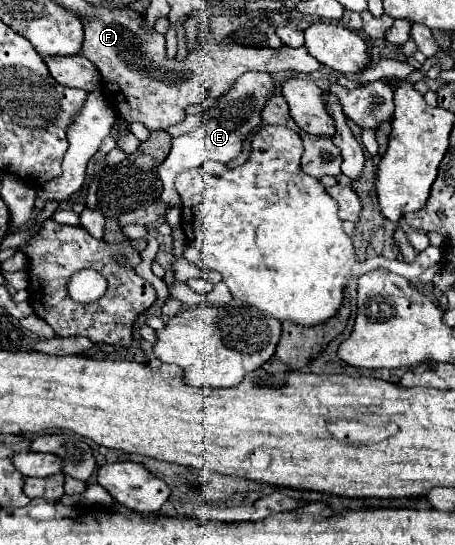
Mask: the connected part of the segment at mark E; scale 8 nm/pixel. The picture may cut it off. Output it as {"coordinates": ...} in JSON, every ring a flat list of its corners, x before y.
{"coordinates":[[249,72,249,74,241,76,237,80,235,88,219,100,219,106,213,106,211,110,207,110,203,114,201,126,197,130,173,138,173,148,171,148,169,156,165,158,165,162,159,166,159,178,163,182,161,198,167,204,175,204,175,206,181,204,179,194,175,192,177,174,191,170,191,168,199,168,199,166,203,166,203,162,211,162,211,160,227,164,229,160,239,156,245,136,261,124,261,118,259,118,261,110,263,110,265,102,273,96,273,90,275,90,275,82,269,74]]}

